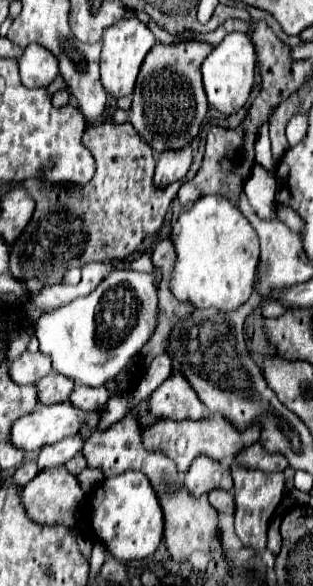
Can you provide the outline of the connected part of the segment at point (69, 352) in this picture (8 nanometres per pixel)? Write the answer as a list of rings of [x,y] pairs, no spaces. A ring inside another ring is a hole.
[[[114,269],[106,279],[102,279],[102,283],[90,295],[78,297],[64,307],[44,313],[36,321],[34,331],[40,341],[40,351],[52,357],[54,371],[72,377],[76,383],[88,387],[102,387],[108,381],[112,381],[120,371],[124,371],[132,361],[132,357],[140,353],[140,349],[148,343],[148,339],[154,335],[158,327],[158,293],[154,279],[156,279],[154,273]],[[120,284],[124,287],[124,296],[119,294],[122,293],[118,290]],[[128,289],[129,298],[132,297],[130,330],[124,326],[123,314]],[[116,301],[123,305],[122,312],[113,312],[112,306],[116,305]]]

